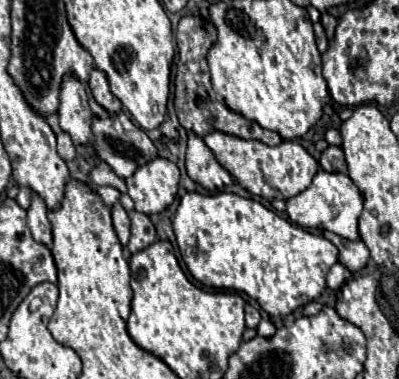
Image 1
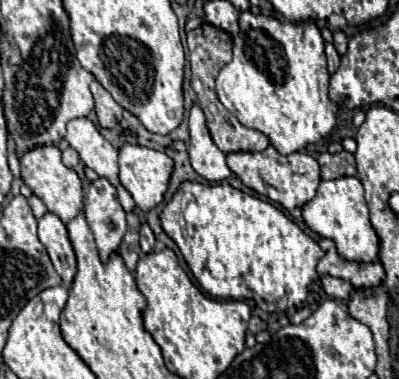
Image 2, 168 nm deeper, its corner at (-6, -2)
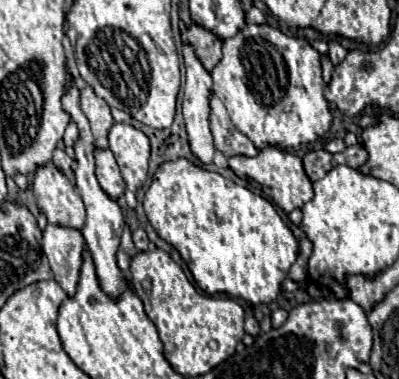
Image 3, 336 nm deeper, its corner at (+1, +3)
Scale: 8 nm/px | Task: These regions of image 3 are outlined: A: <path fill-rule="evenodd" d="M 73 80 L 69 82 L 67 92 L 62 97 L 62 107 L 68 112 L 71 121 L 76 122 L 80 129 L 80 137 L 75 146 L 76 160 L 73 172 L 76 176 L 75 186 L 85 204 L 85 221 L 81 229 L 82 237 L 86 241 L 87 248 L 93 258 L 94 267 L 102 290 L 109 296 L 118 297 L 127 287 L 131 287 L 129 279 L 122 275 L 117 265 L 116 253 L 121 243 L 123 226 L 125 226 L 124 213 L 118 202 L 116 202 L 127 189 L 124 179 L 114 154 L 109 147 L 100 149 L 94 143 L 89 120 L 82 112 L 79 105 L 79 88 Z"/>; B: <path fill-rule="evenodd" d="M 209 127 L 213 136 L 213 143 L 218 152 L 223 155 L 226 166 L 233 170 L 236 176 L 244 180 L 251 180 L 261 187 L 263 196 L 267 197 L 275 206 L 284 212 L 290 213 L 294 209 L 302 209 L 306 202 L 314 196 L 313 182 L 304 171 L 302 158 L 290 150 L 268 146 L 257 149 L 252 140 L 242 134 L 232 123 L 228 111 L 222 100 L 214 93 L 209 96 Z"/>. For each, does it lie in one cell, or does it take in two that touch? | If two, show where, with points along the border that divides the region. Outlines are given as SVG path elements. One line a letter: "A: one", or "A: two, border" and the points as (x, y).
A: two, border (95, 145), (92, 148), (95, 177), (99, 185), (115, 199)
B: two, border (259, 149), (252, 156), (234, 154), (225, 160)

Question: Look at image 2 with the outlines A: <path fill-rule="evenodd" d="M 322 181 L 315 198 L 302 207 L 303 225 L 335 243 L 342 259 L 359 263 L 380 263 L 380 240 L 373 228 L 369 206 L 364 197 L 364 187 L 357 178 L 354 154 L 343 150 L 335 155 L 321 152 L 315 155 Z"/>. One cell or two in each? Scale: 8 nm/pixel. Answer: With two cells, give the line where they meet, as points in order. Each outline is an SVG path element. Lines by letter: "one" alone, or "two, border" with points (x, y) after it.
A: two, border (355, 176), (346, 175), (339, 178), (322, 180)

